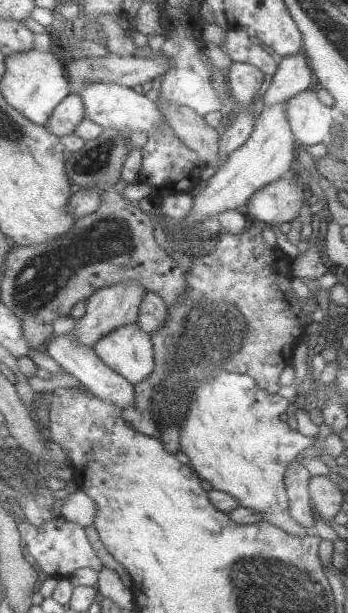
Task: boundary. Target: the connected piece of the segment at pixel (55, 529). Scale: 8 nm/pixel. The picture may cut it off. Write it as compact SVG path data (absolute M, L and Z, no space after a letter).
M63 515L51 519L45 525L35 525L29 519L19 522L18 527L25 543L25 549L35 560L35 565L41 570L51 575L51 577L69 577L81 567L90 567L95 571L104 568L104 561L100 558L97 549L88 537L85 526L79 525L77 521L71 521Z

